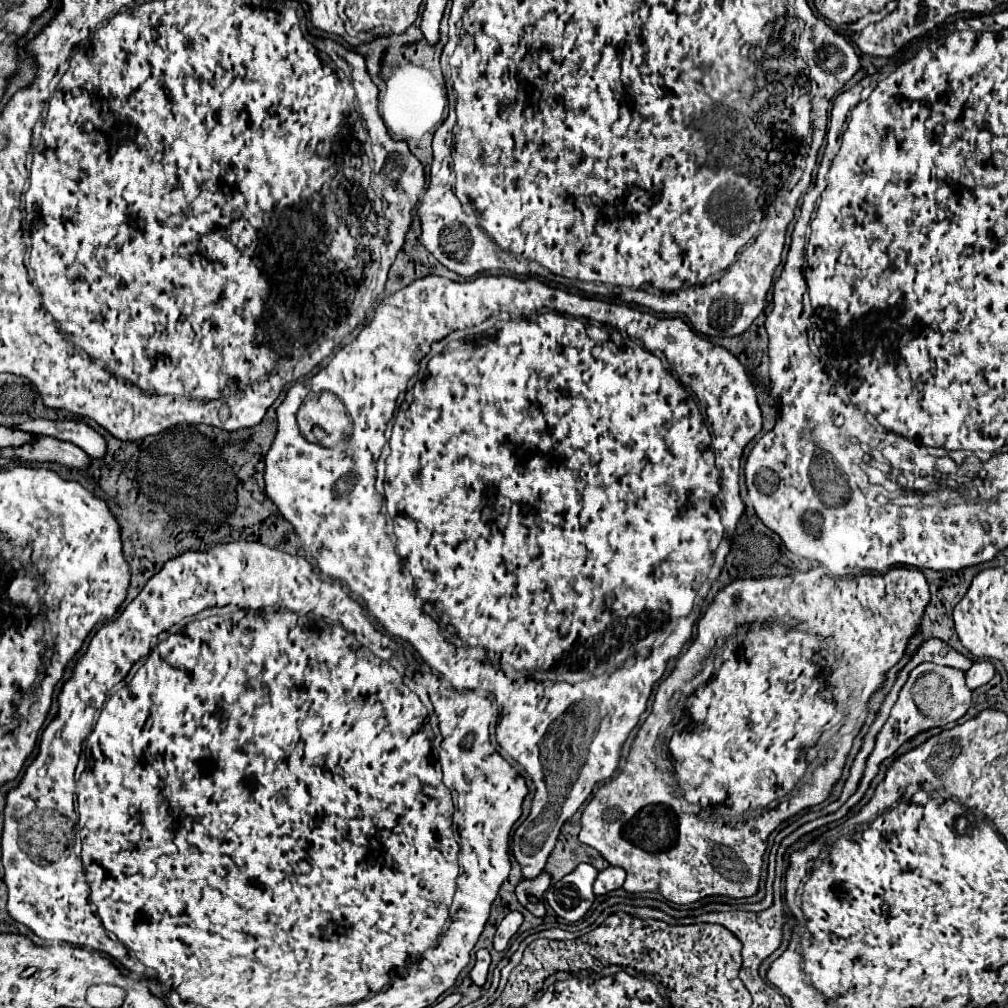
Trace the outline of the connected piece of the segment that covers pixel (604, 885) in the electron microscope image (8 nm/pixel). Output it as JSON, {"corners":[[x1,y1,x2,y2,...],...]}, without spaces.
{"corners":[[608,867,604,871,600,871,600,875,596,877,596,883,594,883,594,893,596,895,604,895,612,889,618,889,622,887,626,879,626,871,620,869,620,867]]}

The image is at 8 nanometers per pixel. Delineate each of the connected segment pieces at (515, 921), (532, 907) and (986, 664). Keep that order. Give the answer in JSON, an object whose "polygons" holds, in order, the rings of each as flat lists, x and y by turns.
{"polygons":[[[510,911,510,913,502,919,502,923,498,925,498,931,496,931,496,935,494,935,494,949,504,951,504,949,508,947,510,939,512,939,512,935,520,929,522,921,524,921,524,915,522,915,520,911]],[[542,871,534,879,522,879,516,887,518,901,536,917,546,915,544,895,546,895,546,889,550,887,550,881,552,881,552,875,548,871]],[[976,661,968,671,966,671,966,685,970,689,976,689,984,683,988,683,994,677,994,665,990,661]]]}

